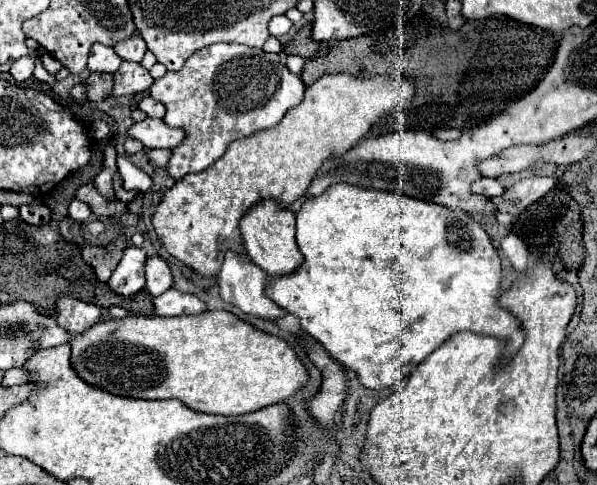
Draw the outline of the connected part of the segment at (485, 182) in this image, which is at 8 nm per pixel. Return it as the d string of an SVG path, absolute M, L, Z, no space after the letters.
M477 179L471 183L471 191L477 193L477 195L483 195L483 197L497 197L501 195L505 189L501 187L501 183L497 179Z

